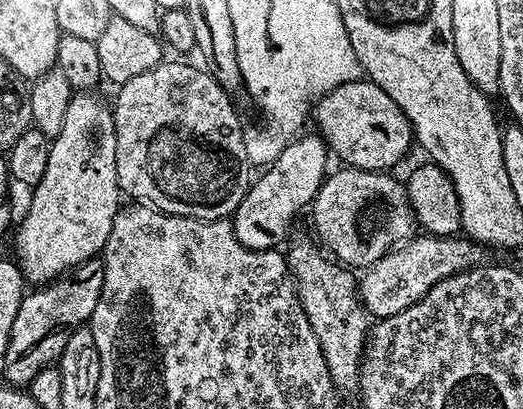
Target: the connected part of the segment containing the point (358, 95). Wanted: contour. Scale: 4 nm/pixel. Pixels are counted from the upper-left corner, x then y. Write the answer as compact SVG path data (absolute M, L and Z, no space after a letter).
M367 79L342 83L334 87L332 93L326 94L315 102L314 121L315 117L316 125L320 128L317 129L319 136L324 138L324 144L335 156L337 153L344 160L341 162L345 166L353 169L365 169L375 173L395 170L395 165L407 155L408 148L413 148L414 145L412 124L408 122L398 103L394 103L394 99L390 99L390 95L382 91L382 87L378 87L373 81Z

